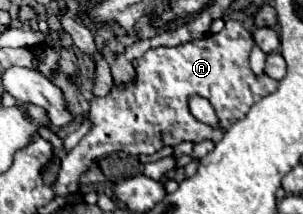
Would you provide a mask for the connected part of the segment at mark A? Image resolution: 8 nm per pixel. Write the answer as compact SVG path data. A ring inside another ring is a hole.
M226 21L220 33L212 33L204 39L192 39L176 47L156 47L134 59L136 81L124 87L112 87L110 95L94 97L90 103L90 123L92 129L86 133L80 143L62 159L58 179L54 183L56 195L70 195L78 191L78 181L88 167L114 151L124 151L130 155L152 155L162 147L178 145L182 141L200 143L210 139L218 143L224 133L244 115L250 107L260 101L264 95L276 91L278 81L268 75L254 75L248 63L250 49L254 47L252 33L242 27L238 21ZM190 97L206 97L216 117L220 119L220 129L210 127L198 121L190 109Z

